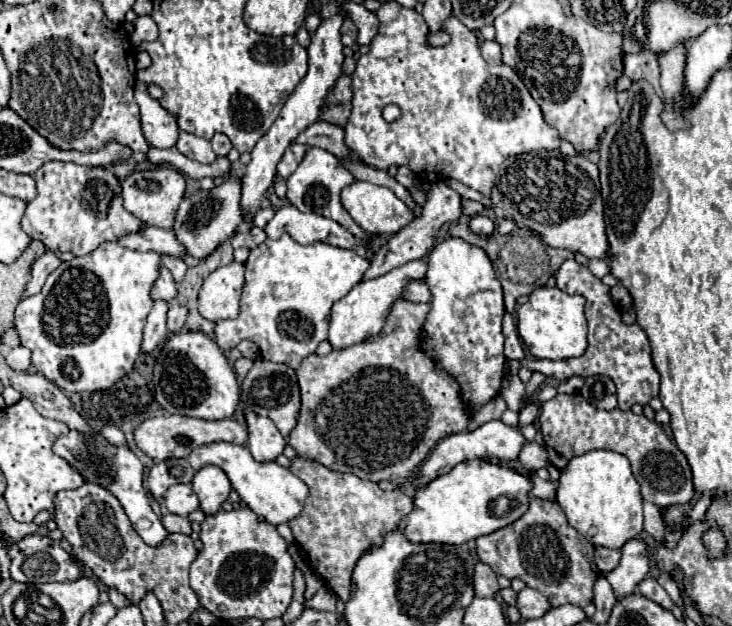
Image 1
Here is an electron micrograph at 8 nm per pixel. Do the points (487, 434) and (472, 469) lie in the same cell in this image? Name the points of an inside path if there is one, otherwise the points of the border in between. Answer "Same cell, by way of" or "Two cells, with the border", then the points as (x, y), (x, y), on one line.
Two cells, with the border (417, 489), (426, 488), (427, 484), (433, 482), (435, 478), (447, 474), (457, 464), (467, 460), (484, 458), (505, 463)

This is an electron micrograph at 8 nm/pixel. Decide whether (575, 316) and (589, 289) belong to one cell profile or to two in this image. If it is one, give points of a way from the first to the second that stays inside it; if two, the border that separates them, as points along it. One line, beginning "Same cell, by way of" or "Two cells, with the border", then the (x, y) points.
Two cells, with the border (541, 359), (557, 361), (579, 357), (585, 353), (588, 346), (586, 300), (583, 296), (567, 294), (567, 292), (563, 292), (563, 290), (556, 287)

